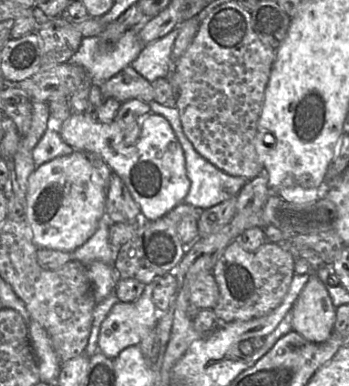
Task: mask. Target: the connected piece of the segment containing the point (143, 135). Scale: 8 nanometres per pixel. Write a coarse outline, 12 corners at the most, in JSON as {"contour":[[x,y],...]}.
{"contour":[[151,112],[134,145],[127,124],[85,113],[59,128],[99,154],[154,221],[190,190],[169,121]]}

